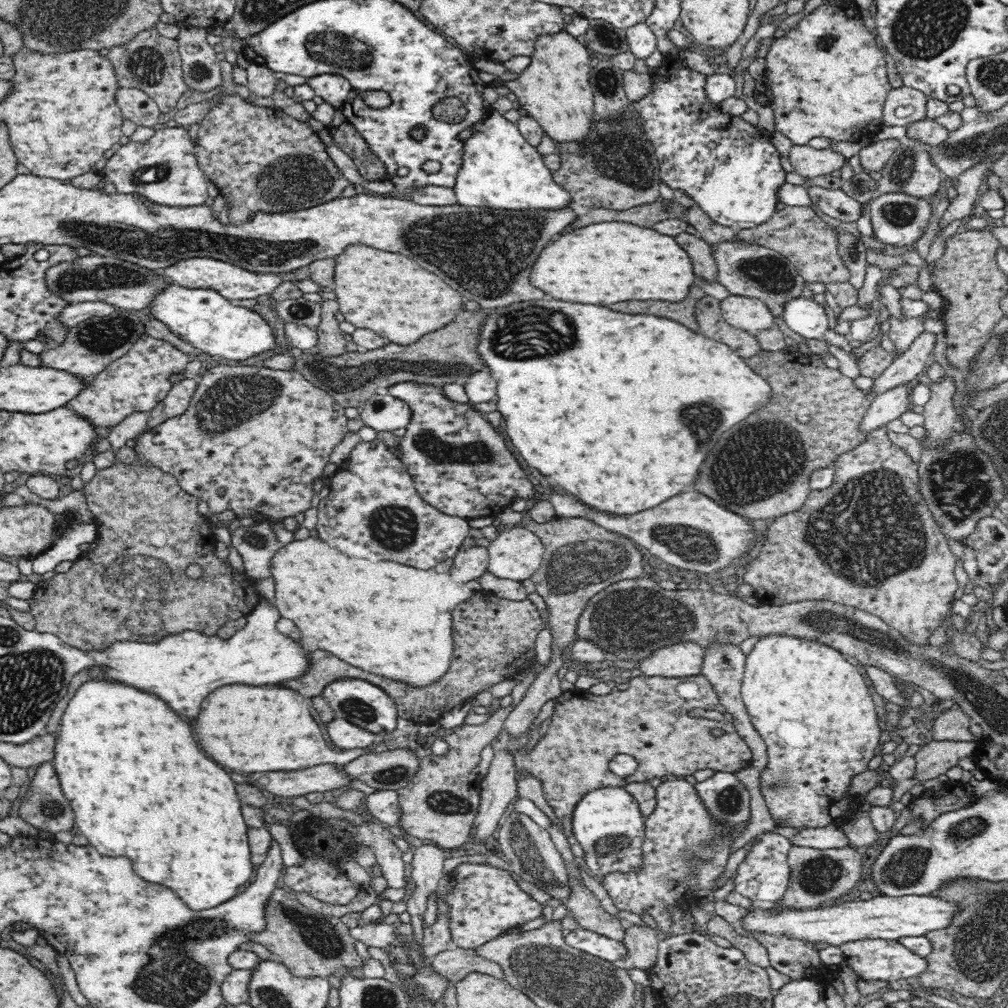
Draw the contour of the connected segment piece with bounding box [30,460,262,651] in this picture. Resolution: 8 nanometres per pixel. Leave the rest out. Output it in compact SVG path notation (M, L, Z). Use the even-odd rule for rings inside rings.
M118 460L108 468L96 470L95 475L89 482L85 484L85 497L89 511L95 516L97 532L99 533L98 542L100 544L93 552L88 550L84 553L80 560L72 564L71 569L64 574L58 574L50 580L43 580L36 584L33 591L30 612L35 619L35 630L38 632L52 633L61 638L66 644L83 651L105 651L118 641L134 641L157 643L160 639L168 638L168 635L183 633L187 630L197 630L202 634L216 634L216 630L224 623L236 620L240 617L246 617L252 613L252 610L261 602L261 595L256 590L256 583L248 579L244 572L234 569L230 562L222 562L215 555L214 527L209 519L198 512L199 499L192 494L188 494L179 485L177 478L170 473L164 472L157 466L144 466L136 460L126 464ZM190 564L200 564L204 569L204 573L200 578L188 578L186 569Z

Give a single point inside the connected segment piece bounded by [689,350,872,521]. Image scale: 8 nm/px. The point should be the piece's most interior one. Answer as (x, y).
(814, 411)

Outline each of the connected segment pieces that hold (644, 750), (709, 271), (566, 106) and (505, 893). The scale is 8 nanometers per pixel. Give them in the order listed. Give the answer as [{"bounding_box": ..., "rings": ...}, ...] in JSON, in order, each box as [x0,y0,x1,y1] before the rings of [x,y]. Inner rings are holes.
[{"bounding_box":[514,675,750,858],"rings":[[[695,675],[684,678],[667,677],[646,677],[638,676],[630,681],[630,688],[623,692],[617,689],[603,696],[595,696],[591,693],[580,691],[569,691],[561,693],[554,704],[554,713],[550,716],[550,724],[547,733],[538,741],[535,748],[532,748],[528,754],[514,753],[515,767],[517,772],[525,770],[536,778],[540,778],[543,786],[543,796],[546,802],[554,810],[556,818],[562,824],[569,847],[574,857],[583,858],[585,855],[582,845],[576,840],[573,833],[572,820],[575,806],[582,800],[582,797],[592,790],[606,786],[620,786],[631,782],[645,782],[654,778],[654,776],[674,776],[692,775],[696,770],[710,768],[718,772],[734,773],[741,768],[748,766],[750,754],[748,745],[744,739],[736,733],[732,724],[730,713],[721,705],[717,693],[709,684],[709,681],[701,675]],[[682,682],[693,682],[698,685],[701,695],[696,700],[684,699],[678,695],[677,686]],[[693,708],[704,708],[704,710],[716,710],[724,718],[718,722],[692,722],[688,712]],[[712,728],[722,728],[724,735],[714,737],[708,731]],[[628,754],[636,759],[636,770],[630,776],[616,776],[610,770],[609,764],[614,755]]]},{"bounding_box":[672,231,716,282],"rings":[[[682,231],[672,238],[680,245],[680,248],[684,249],[684,252],[688,253],[695,276],[700,276],[708,282],[714,281],[716,261],[712,257],[710,245],[696,234],[686,233],[686,231]]]},{"bounding_box":[498,30,596,143],"rings":[[[560,30],[556,34],[540,34],[536,38],[534,50],[529,56],[529,66],[515,80],[498,83],[516,95],[520,105],[519,109],[523,113],[533,116],[556,143],[582,141],[590,133],[593,124],[592,118],[596,117],[593,91],[589,84],[591,72],[589,63],[592,55],[592,52],[584,44],[565,30]]]},{"bounding_box":[444,862,543,949],"rings":[[[462,862],[453,870],[454,886],[444,894],[448,907],[450,940],[458,947],[476,949],[499,937],[504,930],[519,928],[542,916],[543,904],[519,887],[510,871],[489,863]]]}]

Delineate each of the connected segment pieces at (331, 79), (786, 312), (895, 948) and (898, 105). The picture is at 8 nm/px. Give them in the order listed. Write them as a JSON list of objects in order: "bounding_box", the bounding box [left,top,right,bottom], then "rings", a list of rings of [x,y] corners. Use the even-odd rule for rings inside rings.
[{"bounding_box":[308,74,351,109],"rings":[[[322,74],[308,79],[317,96],[332,104],[336,109],[344,109],[349,99],[351,85],[344,77],[334,74]]]},{"bounding_box":[782,296,853,353],"rings":[[[796,296],[784,302],[782,317],[789,328],[802,337],[828,342],[843,348],[847,353],[853,350],[847,336],[834,333],[830,309],[811,298]]]},{"bounding_box":[839,940,926,983],"rings":[[[857,940],[841,944],[839,947],[844,954],[845,962],[864,980],[885,980],[890,983],[902,978],[908,980],[910,976],[916,977],[926,970],[926,959],[923,956],[913,953],[895,940]]]},{"bounding_box":[883,85,927,128],"rings":[[[902,85],[890,90],[883,111],[883,125],[888,128],[907,127],[914,122],[926,119],[927,99],[918,90]]]}]

